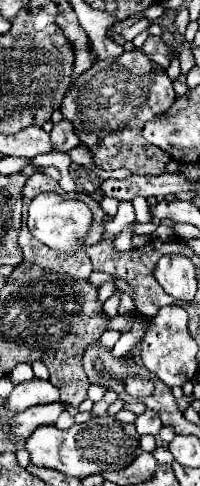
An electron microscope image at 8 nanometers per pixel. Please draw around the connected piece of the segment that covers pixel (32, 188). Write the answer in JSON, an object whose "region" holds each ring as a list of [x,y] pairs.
{"region":[[[34,173],[32,177],[26,179],[26,185],[24,185],[24,209],[30,205],[30,199],[34,195],[40,195],[44,191],[56,191],[56,193],[64,193],[58,185],[58,181],[54,181],[50,175],[46,173]]]}

